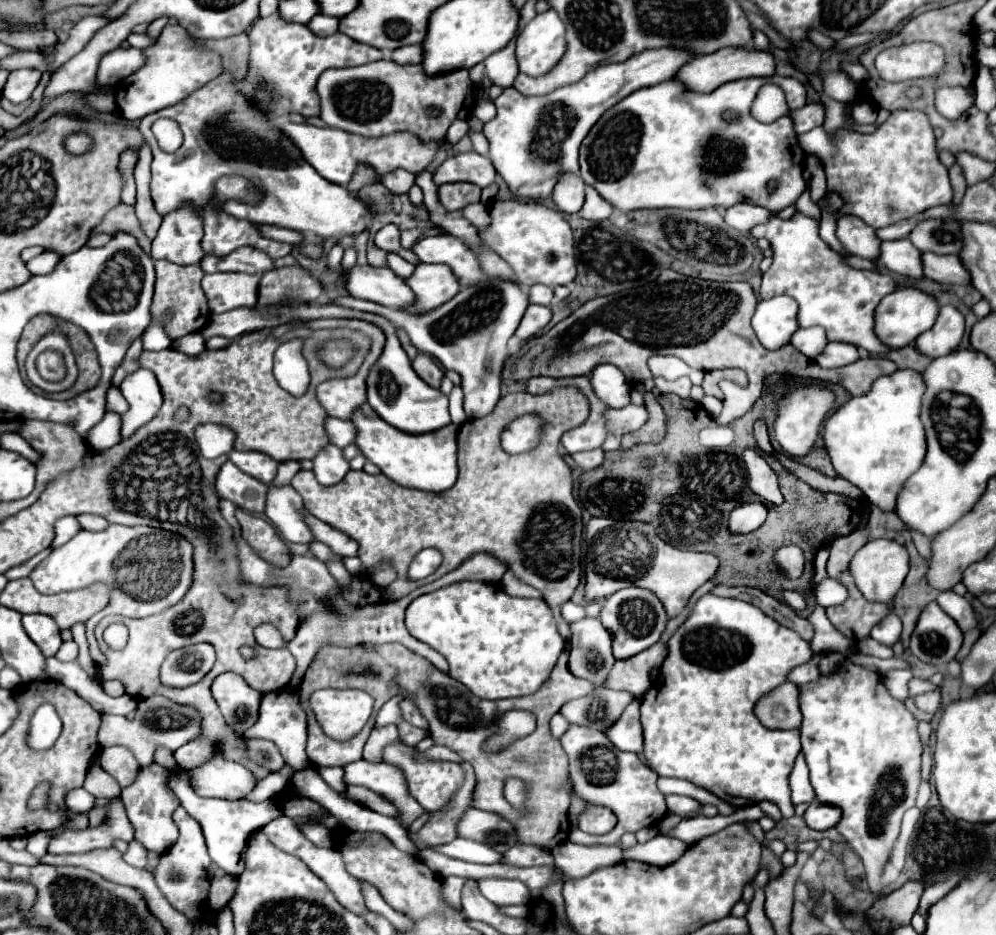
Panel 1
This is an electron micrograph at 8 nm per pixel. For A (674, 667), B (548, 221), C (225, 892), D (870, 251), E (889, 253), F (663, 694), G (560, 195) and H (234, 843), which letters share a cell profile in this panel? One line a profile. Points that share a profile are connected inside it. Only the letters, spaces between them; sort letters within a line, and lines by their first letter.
A F
B
C
D
E
G
H

